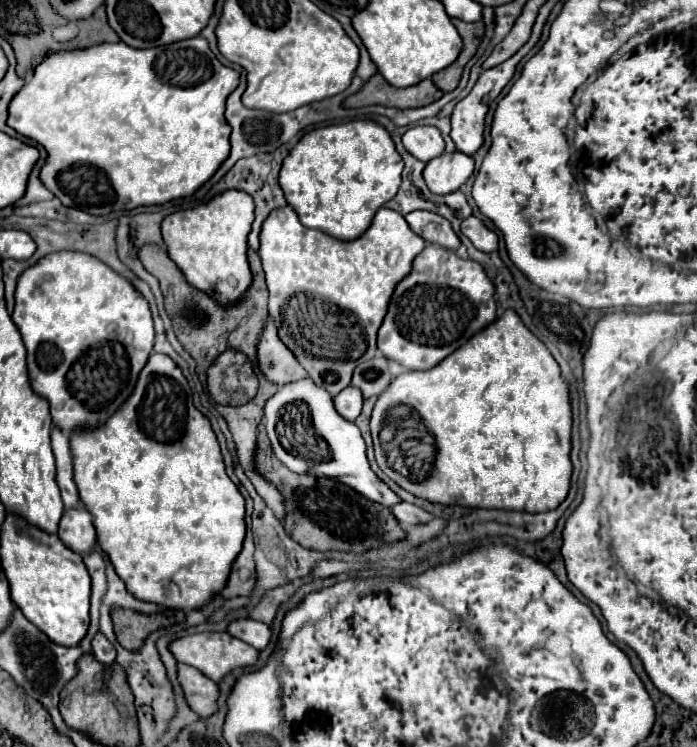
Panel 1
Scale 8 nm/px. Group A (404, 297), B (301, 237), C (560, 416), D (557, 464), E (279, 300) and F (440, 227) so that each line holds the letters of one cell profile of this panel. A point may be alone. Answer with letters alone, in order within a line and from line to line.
A
B E
C D
F

